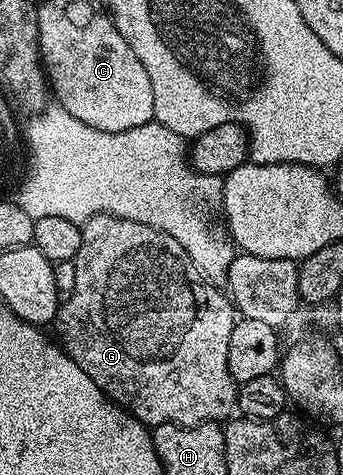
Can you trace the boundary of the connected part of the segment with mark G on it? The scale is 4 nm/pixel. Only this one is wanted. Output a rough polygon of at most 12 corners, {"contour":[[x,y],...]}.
{"contour":[[82,225],[68,357],[149,426],[237,411],[238,313],[166,234]]}

